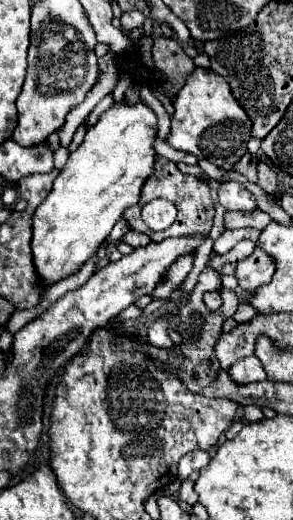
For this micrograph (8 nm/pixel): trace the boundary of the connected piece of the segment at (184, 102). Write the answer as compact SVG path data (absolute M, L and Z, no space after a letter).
M196 67L174 99L174 115L166 143L178 151L196 155L198 159L208 159L224 171L234 171L234 161L238 163L246 153L250 129L250 119L232 97L226 79L216 75L212 69Z

